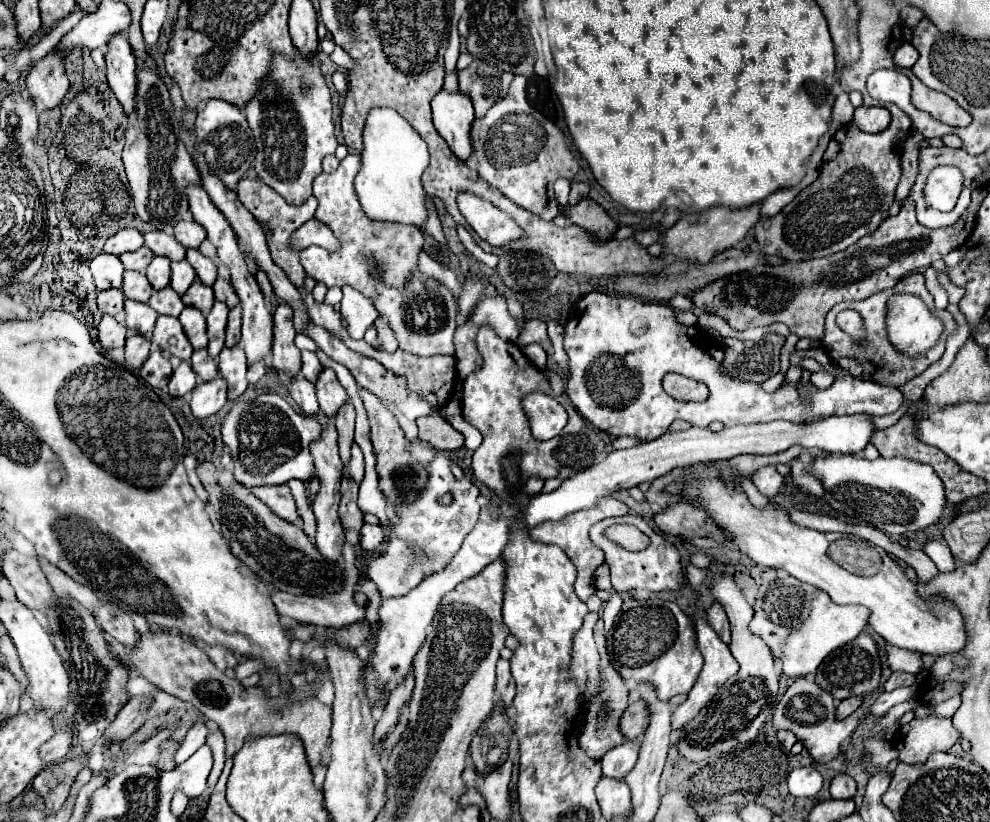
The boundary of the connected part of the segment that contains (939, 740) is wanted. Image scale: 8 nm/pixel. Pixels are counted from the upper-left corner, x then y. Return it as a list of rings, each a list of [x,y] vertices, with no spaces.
[[[929,714],[901,726],[895,734],[899,760],[905,764],[923,764],[931,752],[947,752],[959,738],[952,718]]]

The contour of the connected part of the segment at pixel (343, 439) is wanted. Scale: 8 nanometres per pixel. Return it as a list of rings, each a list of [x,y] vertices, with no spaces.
[[[347,400],[341,406],[341,412],[337,412],[335,422],[337,422],[337,432],[339,432],[341,460],[343,460],[343,464],[347,464],[349,462],[349,448],[353,444],[353,428],[355,428],[355,408],[353,408],[351,400]]]

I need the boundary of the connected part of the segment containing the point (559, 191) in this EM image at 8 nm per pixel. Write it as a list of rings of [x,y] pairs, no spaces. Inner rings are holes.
[[[559,178],[555,182],[555,198],[561,206],[567,206],[567,202],[569,202],[569,186],[571,186],[569,180],[565,180],[565,178]]]

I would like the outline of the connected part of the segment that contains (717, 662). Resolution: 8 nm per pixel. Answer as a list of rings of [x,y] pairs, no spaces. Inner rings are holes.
[[[697,610],[697,612],[695,612],[693,624],[695,624],[695,634],[697,634],[697,648],[699,648],[699,652],[703,654],[705,664],[703,664],[703,670],[701,670],[701,674],[699,674],[699,678],[697,678],[697,684],[689,690],[687,700],[685,700],[681,706],[675,708],[673,720],[671,720],[673,728],[685,726],[693,716],[697,716],[697,712],[699,712],[703,706],[707,706],[707,704],[711,702],[711,698],[717,694],[719,686],[723,686],[723,684],[739,670],[739,664],[737,664],[737,660],[731,656],[727,644],[713,632],[711,624],[707,622],[707,612],[705,612],[705,610]]]

